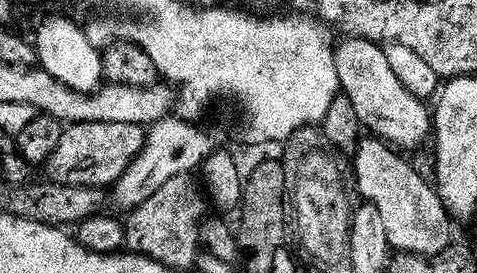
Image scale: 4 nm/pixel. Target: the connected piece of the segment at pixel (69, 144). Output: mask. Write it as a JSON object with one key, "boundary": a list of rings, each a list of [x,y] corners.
{"boundary":[[[76,122],[66,126],[60,144],[46,161],[44,170],[49,181],[65,186],[110,188],[124,176],[126,169],[135,162],[146,147],[148,130],[136,124],[112,124],[111,122]]]}

